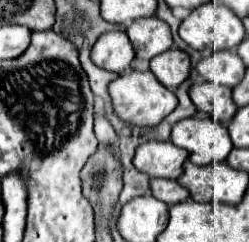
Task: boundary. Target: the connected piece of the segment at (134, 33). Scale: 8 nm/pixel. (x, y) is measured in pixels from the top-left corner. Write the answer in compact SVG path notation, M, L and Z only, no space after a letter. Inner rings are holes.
M157 17L135 19L127 27L127 37L135 49L137 59L153 59L171 47L169 25Z

